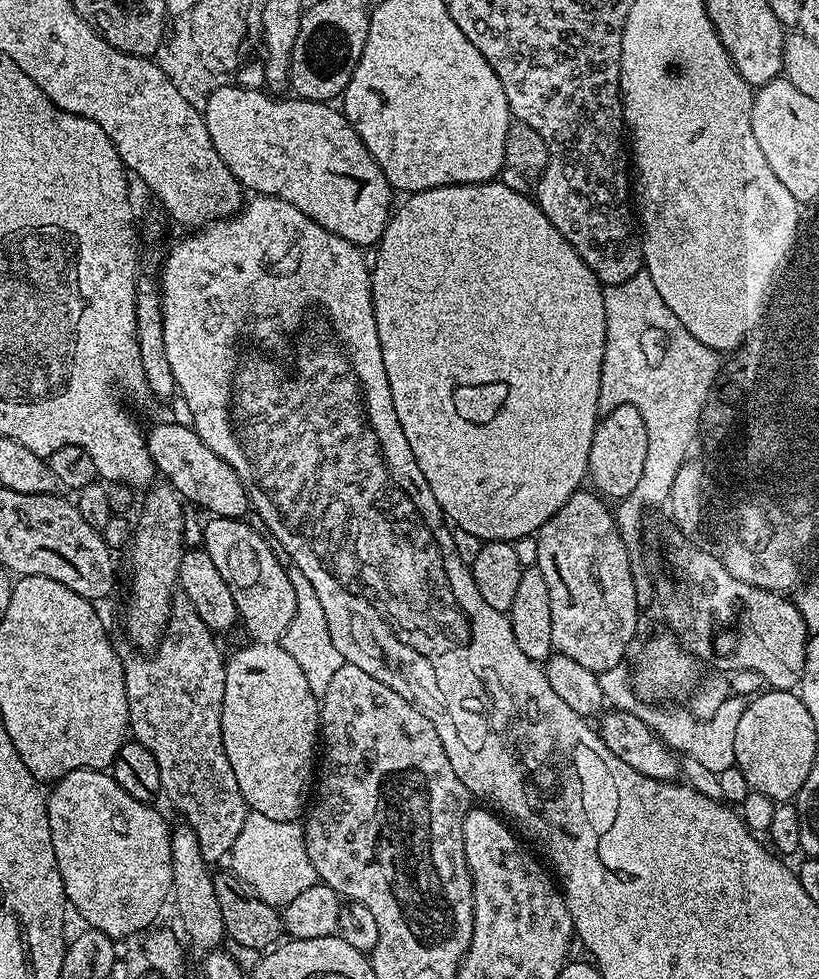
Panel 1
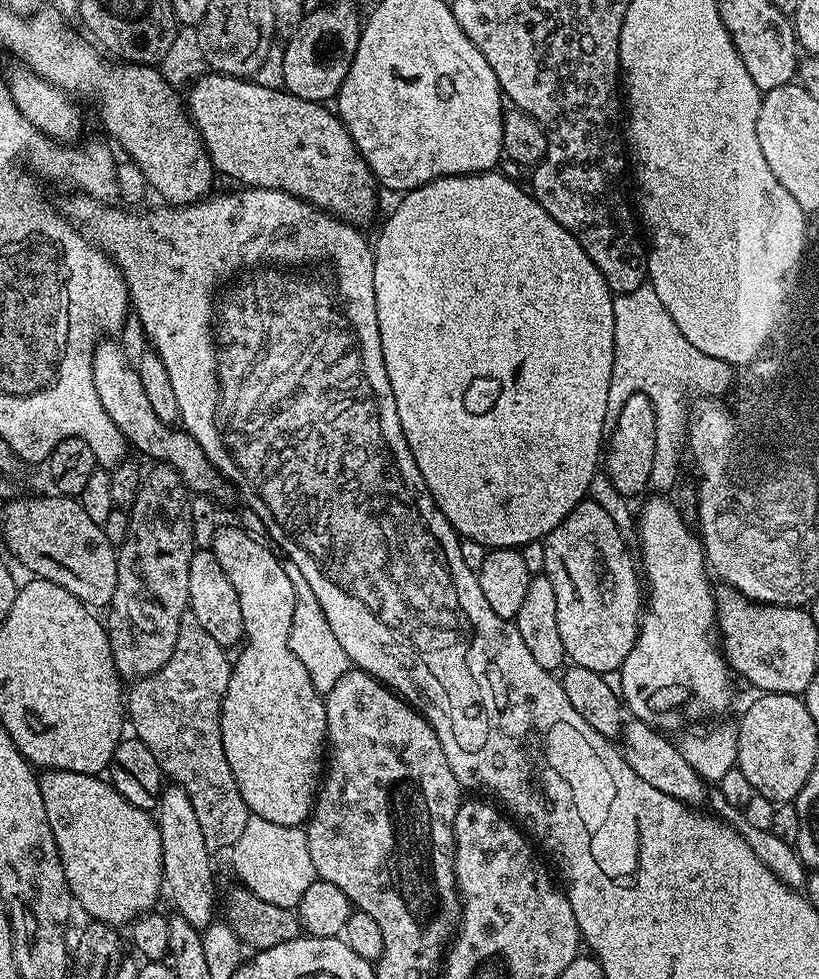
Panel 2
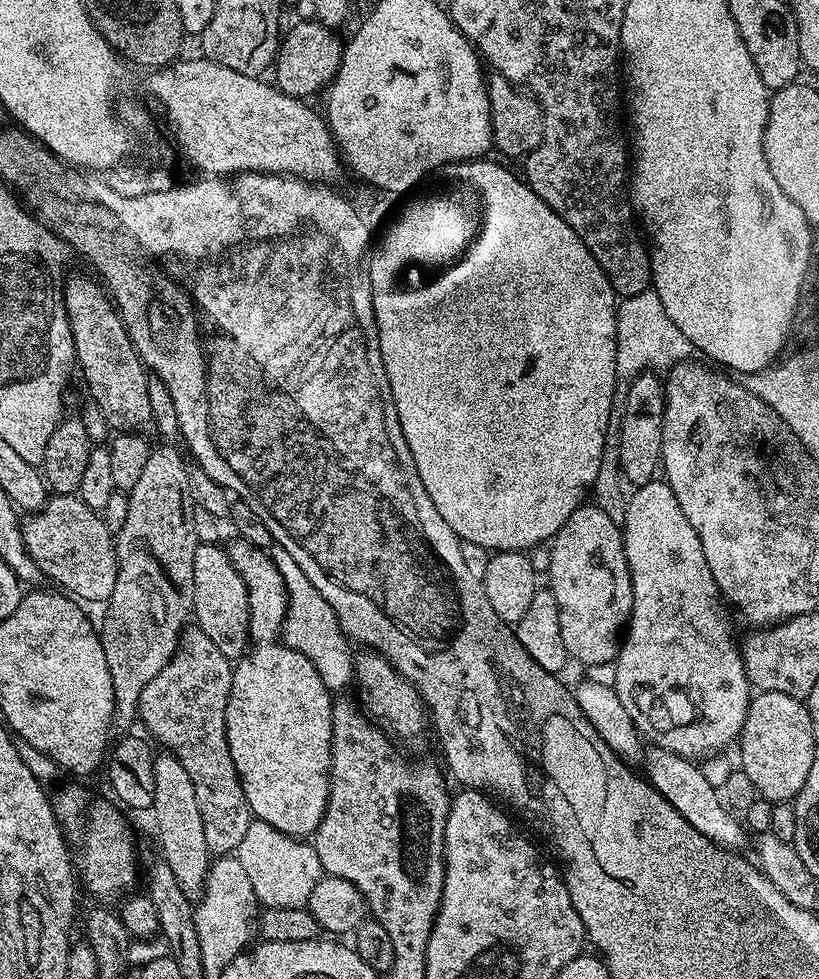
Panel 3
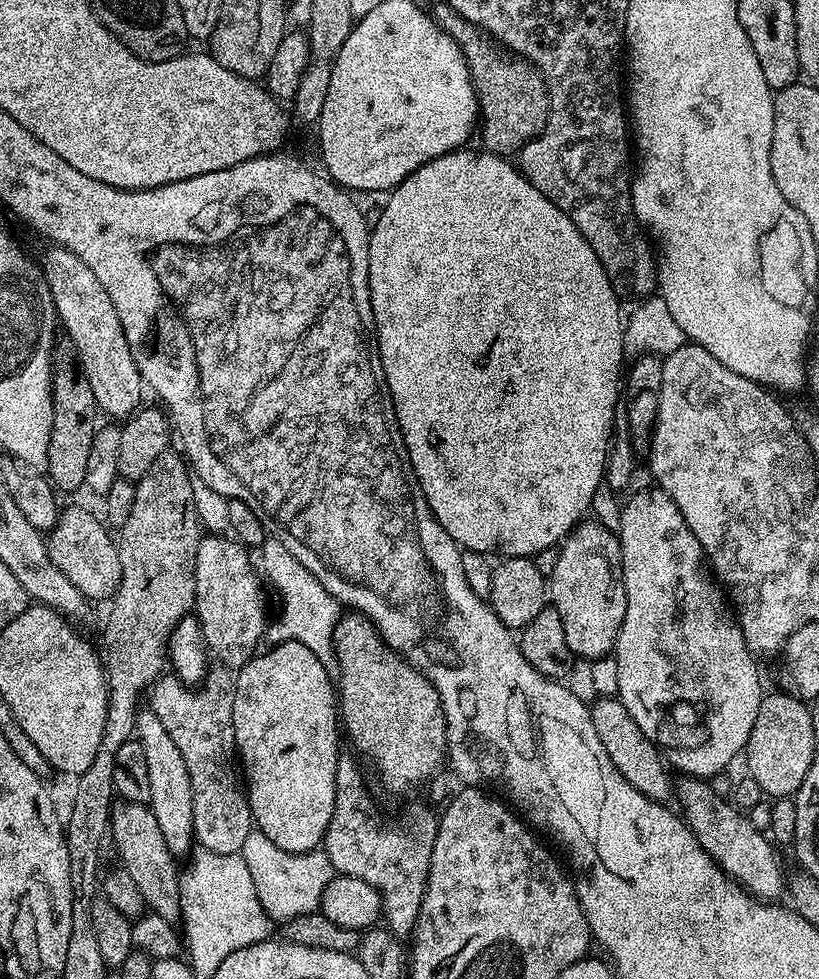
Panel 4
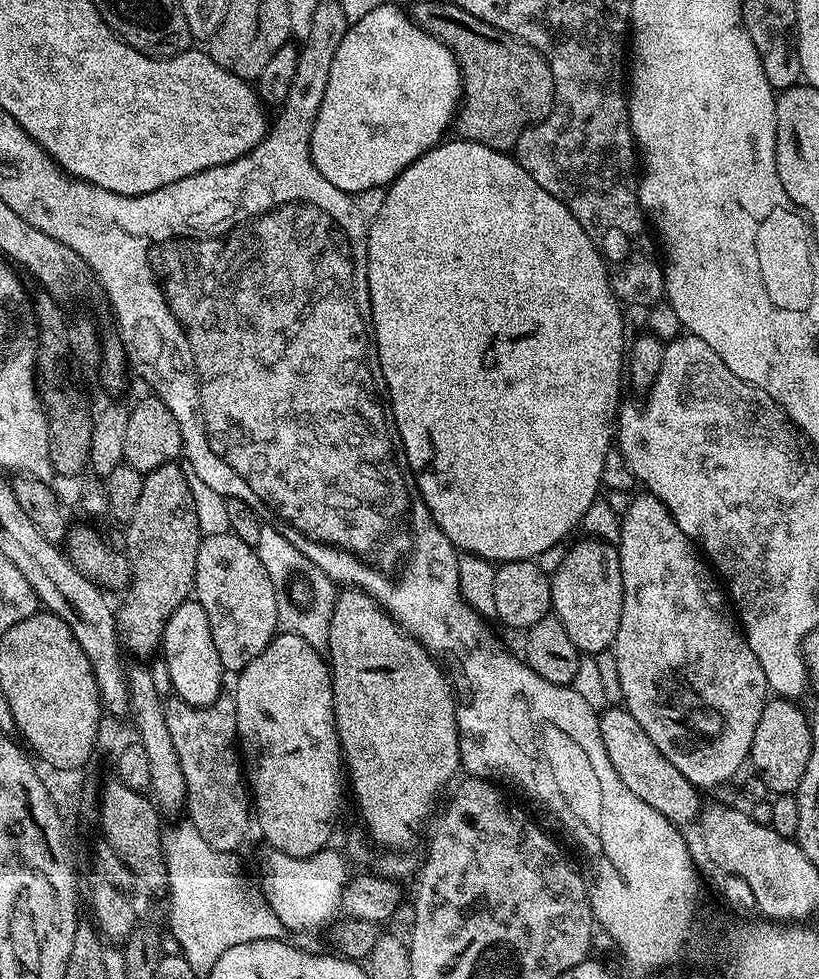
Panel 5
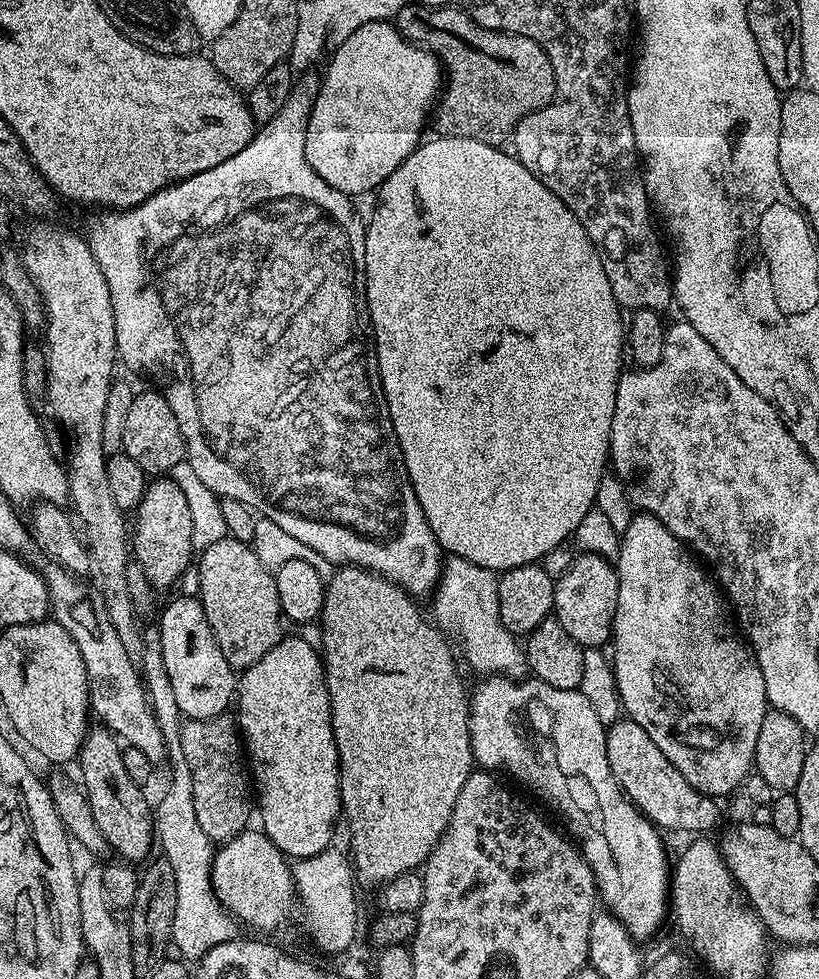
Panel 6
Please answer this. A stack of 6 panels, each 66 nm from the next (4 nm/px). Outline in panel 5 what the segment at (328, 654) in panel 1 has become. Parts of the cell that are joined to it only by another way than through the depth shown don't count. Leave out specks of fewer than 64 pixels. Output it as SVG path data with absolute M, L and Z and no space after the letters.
M268 525L261 527L258 542L254 547L258 554L258 560L265 567L266 574L269 575L276 587L282 588L289 585L293 578L302 579L309 584L311 599L306 606L297 606L288 598L279 601L279 623L287 631L306 638L306 642L310 642L310 646L314 646L314 650L318 650L322 654L327 653L330 614L334 614L334 602L338 595L336 583L326 574L322 574L322 570L318 570L318 566L314 566L314 562L310 562L310 558L306 558L306 554L302 554L302 550L298 550L298 546L286 542L286 538L283 538L282 534L278 533L278 530L274 530L273 527Z

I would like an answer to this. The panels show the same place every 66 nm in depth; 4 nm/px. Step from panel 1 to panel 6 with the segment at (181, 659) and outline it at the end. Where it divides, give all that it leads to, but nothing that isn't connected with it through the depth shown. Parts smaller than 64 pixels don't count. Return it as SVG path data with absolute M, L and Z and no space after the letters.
M223 714L209 720L185 719L180 726L178 752L189 762L195 813L203 833L212 842L232 840L239 832L245 831L249 827L248 815L254 812L250 780L242 759L242 736L238 731L237 717L230 715Z

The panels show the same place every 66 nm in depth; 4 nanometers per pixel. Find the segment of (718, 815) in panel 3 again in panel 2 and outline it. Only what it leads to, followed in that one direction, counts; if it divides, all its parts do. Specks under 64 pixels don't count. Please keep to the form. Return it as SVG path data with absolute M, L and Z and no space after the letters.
M632 718L625 723L618 740L622 745L624 760L636 771L638 778L642 778L642 782L650 782L650 786L654 786L654 790L662 790L662 794L670 794L670 798L678 798L683 804L700 806L700 804L705 803L706 781L695 772L690 763L686 762L686 759L680 753L679 747L675 743L671 744L668 741L671 739L659 728L652 728L646 722Z

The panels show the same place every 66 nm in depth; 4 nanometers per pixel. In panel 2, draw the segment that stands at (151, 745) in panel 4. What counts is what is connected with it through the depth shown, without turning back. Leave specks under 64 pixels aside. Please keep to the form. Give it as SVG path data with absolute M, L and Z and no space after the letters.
M169 783L160 796L160 807L155 809L154 819L162 838L162 866L164 867L163 887L172 895L177 904L179 915L190 922L190 926L204 930L213 923L216 915L216 876L212 873L213 853L206 846L206 838L202 838L202 826L198 826L198 814L194 814L194 806L190 806L190 798L178 784Z

